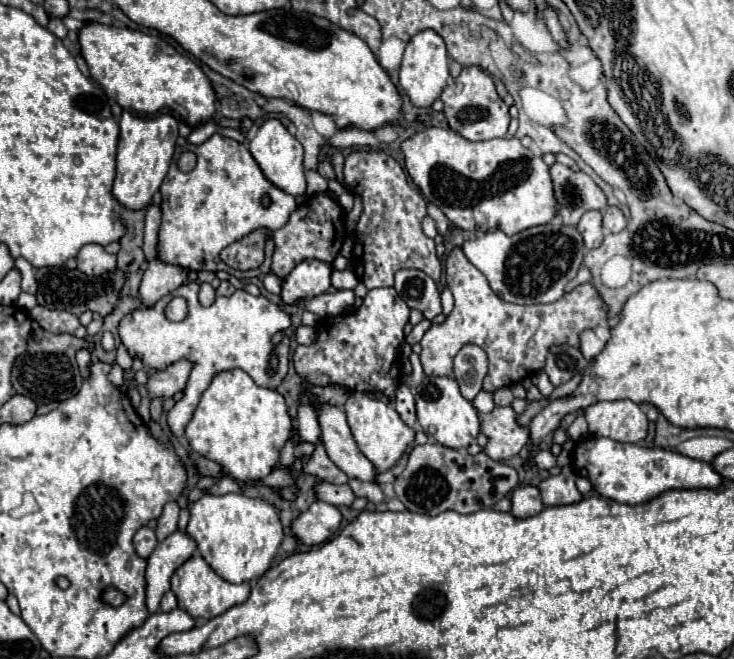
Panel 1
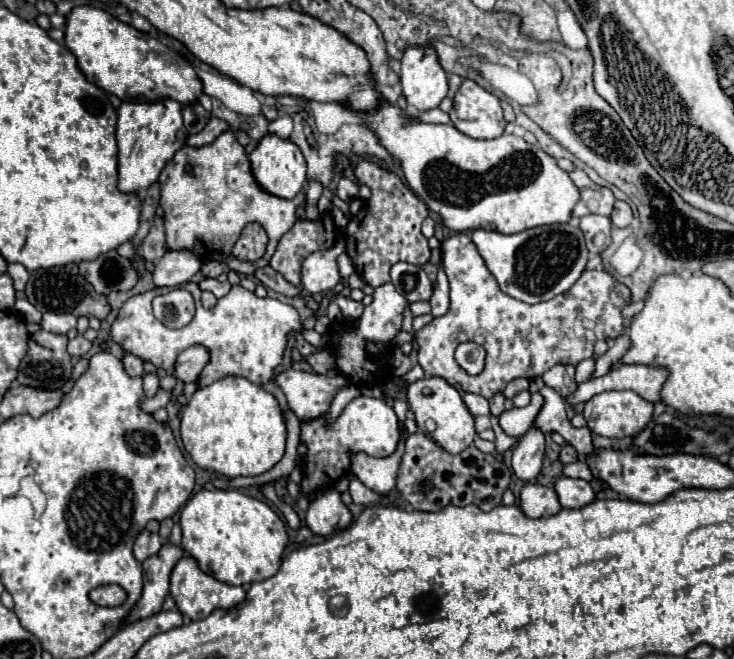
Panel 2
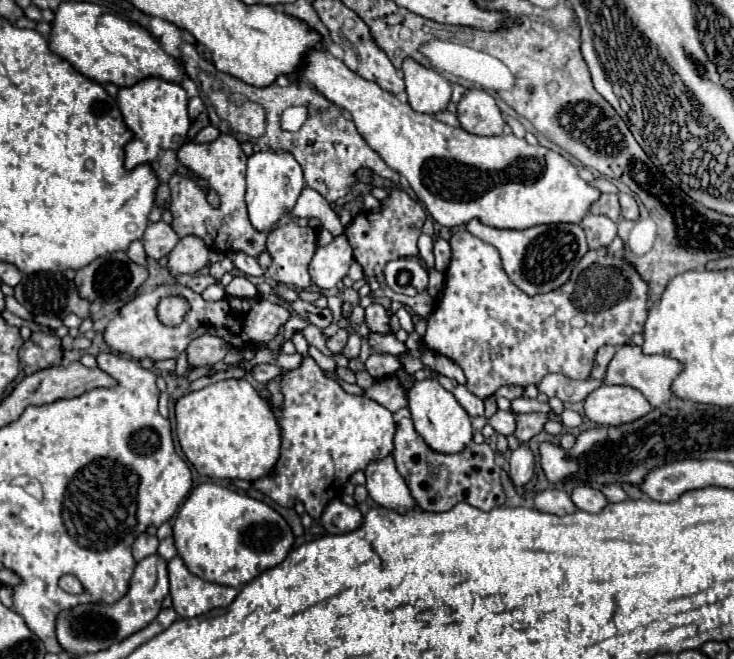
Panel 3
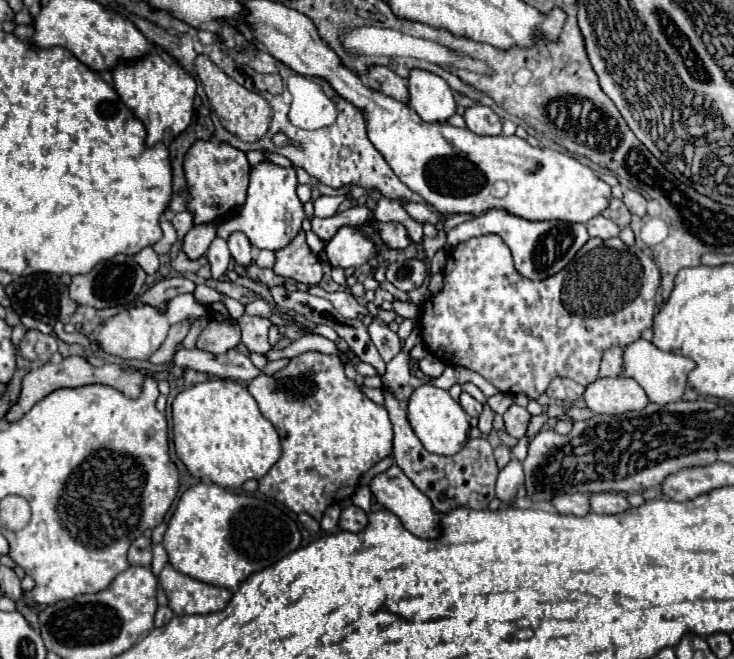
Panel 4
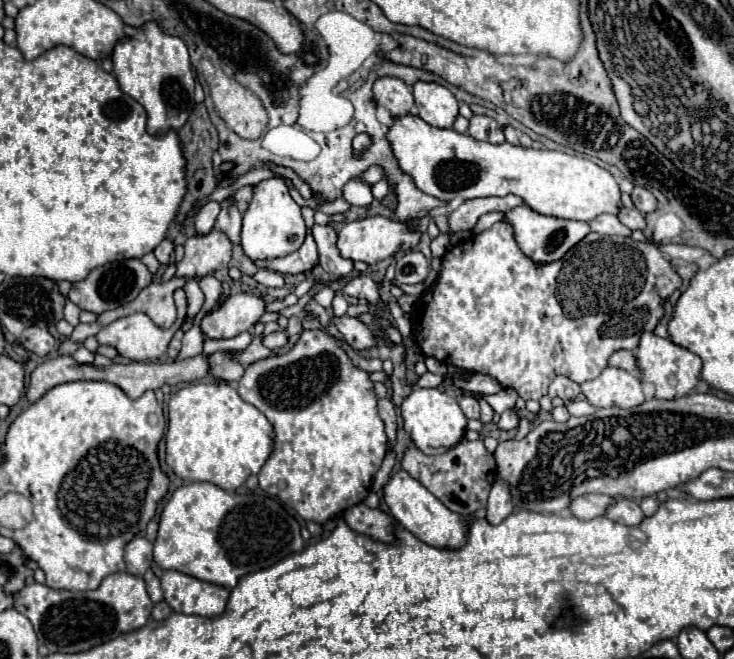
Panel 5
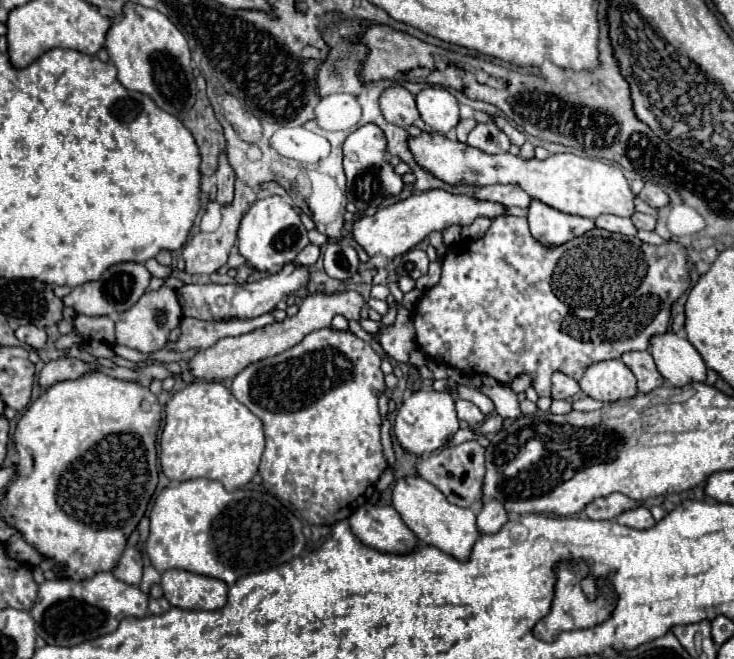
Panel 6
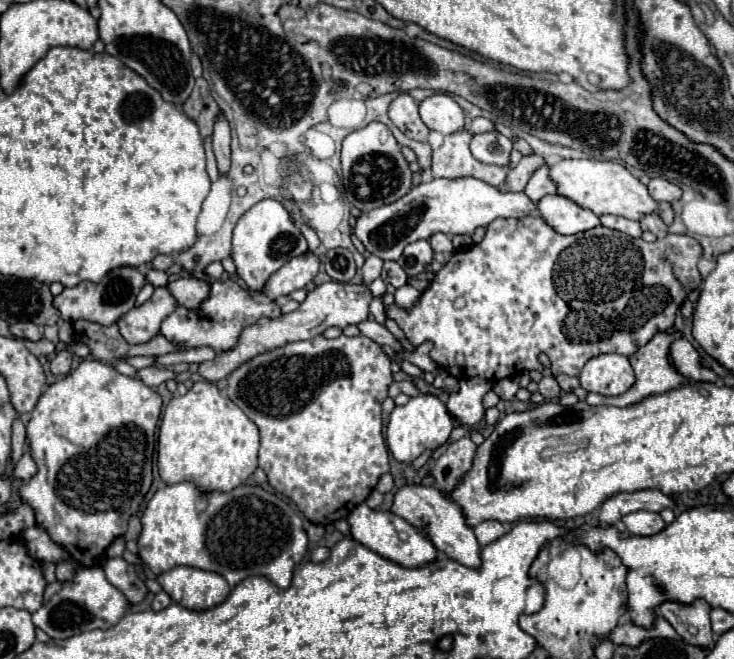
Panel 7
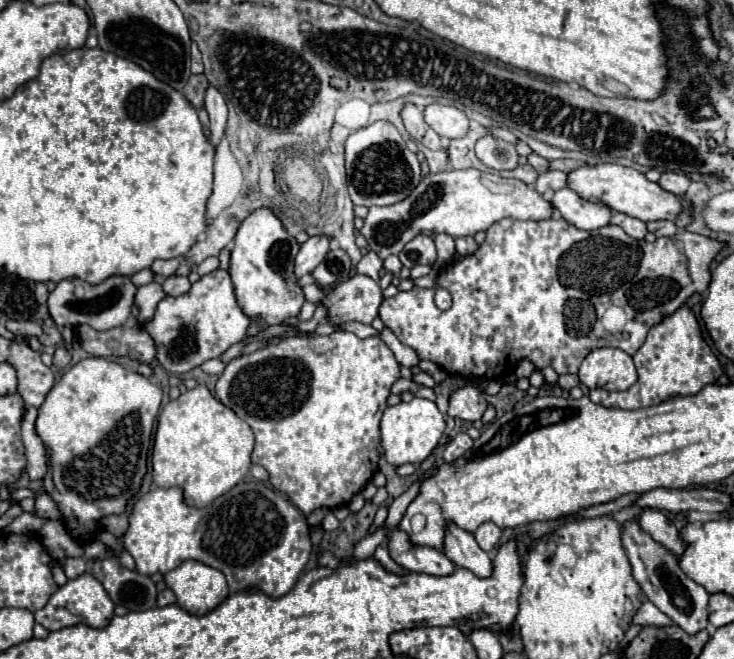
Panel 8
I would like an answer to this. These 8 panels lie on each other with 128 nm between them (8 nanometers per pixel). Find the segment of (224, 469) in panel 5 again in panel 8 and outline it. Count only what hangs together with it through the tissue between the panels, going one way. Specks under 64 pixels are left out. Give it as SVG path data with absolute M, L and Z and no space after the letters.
M198 384L160 412L152 446L152 482L160 488L182 488L186 504L204 508L248 474L252 448L254 434L248 424Z

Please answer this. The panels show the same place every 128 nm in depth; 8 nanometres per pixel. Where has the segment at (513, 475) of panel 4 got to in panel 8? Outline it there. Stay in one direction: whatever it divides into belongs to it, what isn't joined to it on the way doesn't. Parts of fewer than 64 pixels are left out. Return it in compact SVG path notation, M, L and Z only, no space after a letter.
M484 522L484 524L474 532L474 538L476 538L478 546L480 546L484 552L494 550L496 544L498 544L498 540L500 540L500 536L502 536L502 530L500 530L496 524L492 524L492 522Z

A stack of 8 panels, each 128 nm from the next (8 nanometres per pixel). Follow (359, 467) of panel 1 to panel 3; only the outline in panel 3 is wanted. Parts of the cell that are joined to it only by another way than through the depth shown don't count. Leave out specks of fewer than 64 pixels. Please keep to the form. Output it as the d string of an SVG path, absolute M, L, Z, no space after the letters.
M392 456L368 464L366 488L370 498L388 510L404 514L416 508L416 500L412 498L404 478L398 474Z

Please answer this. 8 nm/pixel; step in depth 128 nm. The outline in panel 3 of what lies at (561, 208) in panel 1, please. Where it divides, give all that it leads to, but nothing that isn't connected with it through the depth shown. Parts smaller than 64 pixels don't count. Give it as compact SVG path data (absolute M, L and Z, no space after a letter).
M602 194L600 200L590 208L590 214L604 214L610 220L620 220L620 202L616 194Z

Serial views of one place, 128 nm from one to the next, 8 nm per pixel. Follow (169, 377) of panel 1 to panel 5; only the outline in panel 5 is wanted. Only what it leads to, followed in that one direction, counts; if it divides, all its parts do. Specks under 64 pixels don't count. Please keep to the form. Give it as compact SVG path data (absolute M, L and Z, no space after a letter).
M248 292L226 296L216 310L206 314L200 322L206 338L234 338L252 326L266 312L266 302Z

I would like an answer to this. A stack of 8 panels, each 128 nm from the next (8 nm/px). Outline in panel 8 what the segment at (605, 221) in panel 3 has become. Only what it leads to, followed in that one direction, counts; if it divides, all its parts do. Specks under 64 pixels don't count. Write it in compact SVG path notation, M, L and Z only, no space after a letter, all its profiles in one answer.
M614 212L612 214L612 224L616 224L616 226L620 226L628 236L632 236L632 238L636 238L636 240L642 240L644 236L646 236L646 222L642 222L642 220L636 220L636 218L632 218L632 216L626 216L626 214L622 214L622 212Z

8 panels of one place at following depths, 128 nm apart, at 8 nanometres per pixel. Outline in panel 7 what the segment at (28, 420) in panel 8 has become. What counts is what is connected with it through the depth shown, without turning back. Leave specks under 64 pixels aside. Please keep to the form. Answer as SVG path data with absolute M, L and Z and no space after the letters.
M26 450L24 452L24 456L20 458L20 462L16 464L16 470L14 470L14 478L18 478L18 480L30 480L34 474L38 472L38 468L36 468L36 462L32 460L32 456L30 456L30 450Z

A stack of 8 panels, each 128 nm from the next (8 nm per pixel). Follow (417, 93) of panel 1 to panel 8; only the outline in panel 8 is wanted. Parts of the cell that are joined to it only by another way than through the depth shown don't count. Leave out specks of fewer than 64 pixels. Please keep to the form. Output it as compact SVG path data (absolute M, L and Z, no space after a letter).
M430 104L424 110L426 124L444 138L462 138L468 132L468 118L454 106Z

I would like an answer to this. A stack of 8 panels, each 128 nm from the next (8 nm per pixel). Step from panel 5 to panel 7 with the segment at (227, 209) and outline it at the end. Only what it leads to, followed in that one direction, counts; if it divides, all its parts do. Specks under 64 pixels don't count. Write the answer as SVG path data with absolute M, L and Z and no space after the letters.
M218 112L212 138L214 138L214 154L218 160L218 170L226 172L230 168L230 126L224 112Z

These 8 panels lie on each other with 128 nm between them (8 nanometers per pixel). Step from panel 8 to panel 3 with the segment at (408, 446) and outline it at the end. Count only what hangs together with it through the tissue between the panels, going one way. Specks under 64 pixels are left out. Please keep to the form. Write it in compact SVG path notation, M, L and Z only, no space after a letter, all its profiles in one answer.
M422 380L416 382L408 392L408 408L412 414L412 422L416 432L424 438L424 442L440 454L456 454L462 452L472 442L472 424L466 410L458 404L454 394L442 388L436 380Z

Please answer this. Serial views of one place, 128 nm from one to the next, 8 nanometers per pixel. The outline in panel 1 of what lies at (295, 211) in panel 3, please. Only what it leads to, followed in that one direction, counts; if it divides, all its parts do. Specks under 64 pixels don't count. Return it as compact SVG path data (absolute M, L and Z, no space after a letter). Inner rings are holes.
M214 134L200 146L190 144L188 150L198 156L196 168L188 174L180 172L174 156L170 170L160 186L162 226L158 236L158 258L194 272L226 270L230 274L236 274L236 278L240 280L248 280L260 274L264 276L270 270L270 258L274 252L272 240L266 242L266 260L256 272L238 272L228 268L220 260L220 252L256 228L280 230L296 210L296 200L264 178L244 142ZM264 196L270 198L268 206L262 204Z

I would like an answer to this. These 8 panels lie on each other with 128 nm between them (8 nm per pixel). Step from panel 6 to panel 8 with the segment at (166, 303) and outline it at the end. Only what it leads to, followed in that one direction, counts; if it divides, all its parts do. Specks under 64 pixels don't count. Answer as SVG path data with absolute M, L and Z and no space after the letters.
M156 282L146 284L146 286L140 286L140 288L136 290L136 296L134 296L134 304L136 304L138 310L140 310L138 318L140 318L140 320L150 320L152 314L154 314L154 310L156 310L156 306L158 306L158 302L160 302L164 296L166 296L166 294L164 294L162 286L156 284Z

